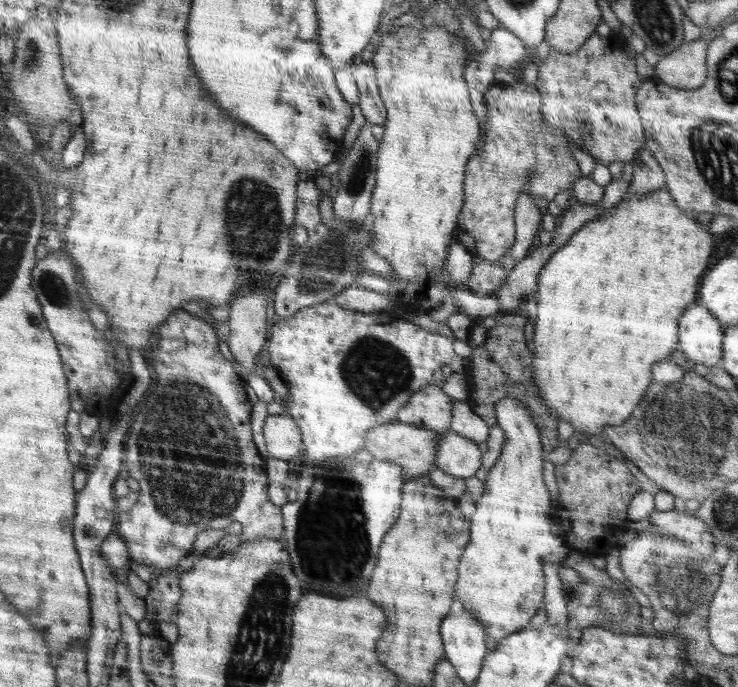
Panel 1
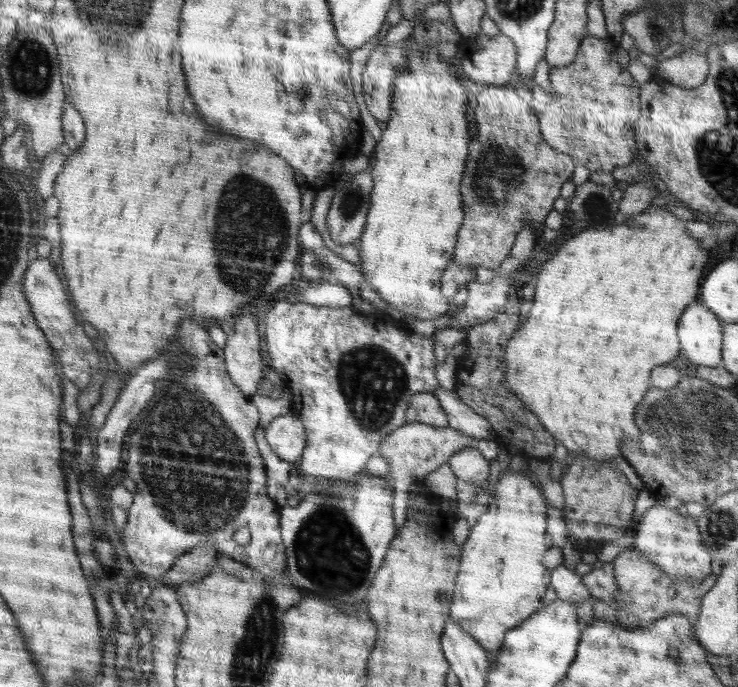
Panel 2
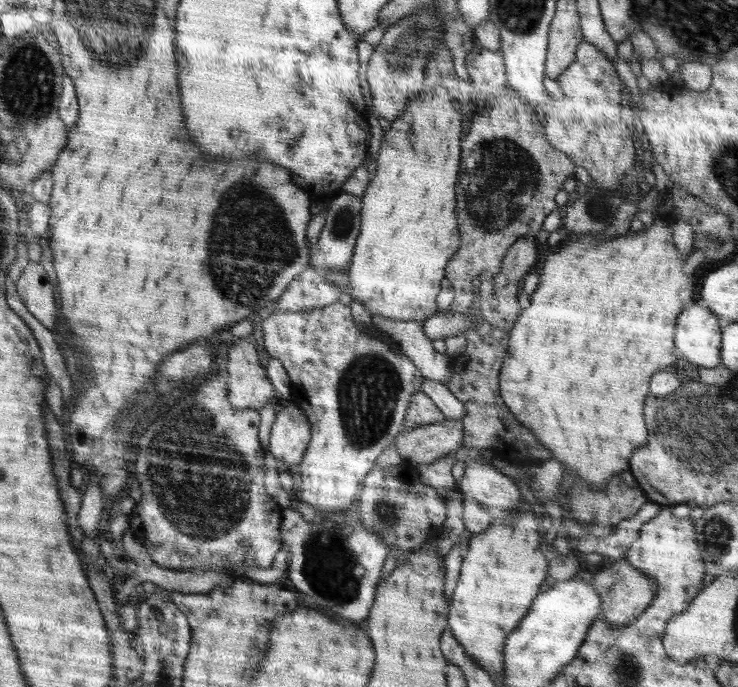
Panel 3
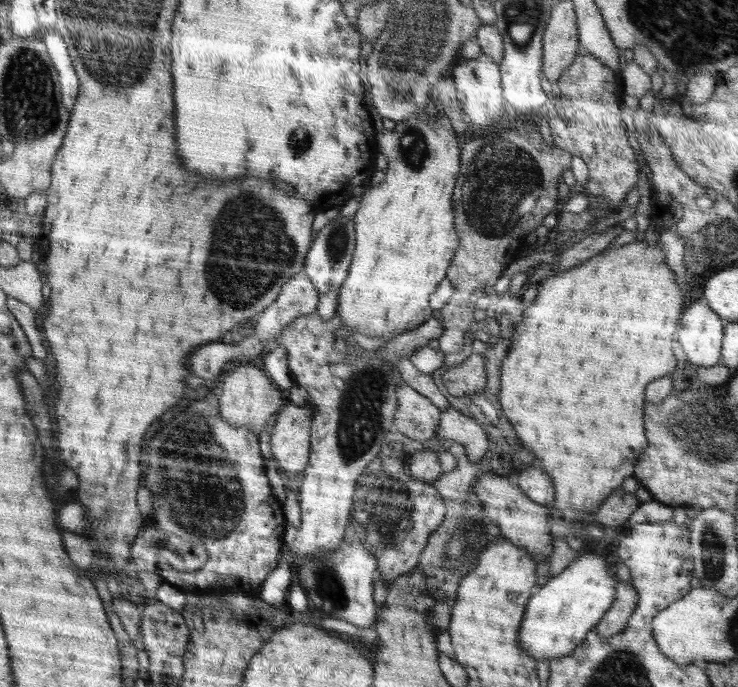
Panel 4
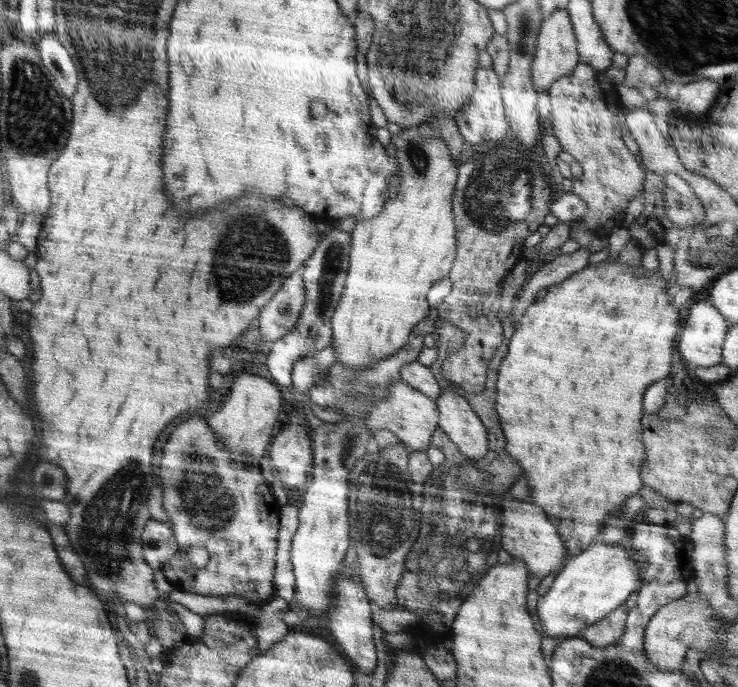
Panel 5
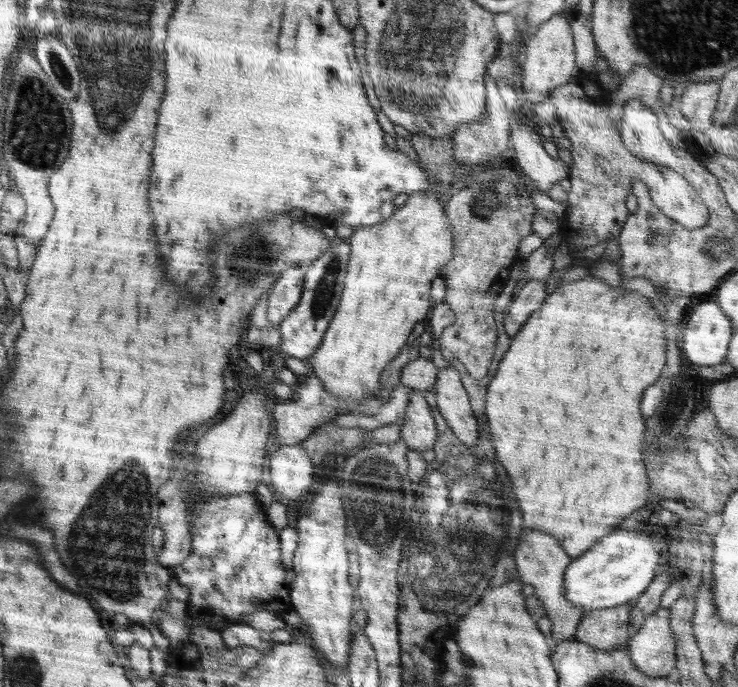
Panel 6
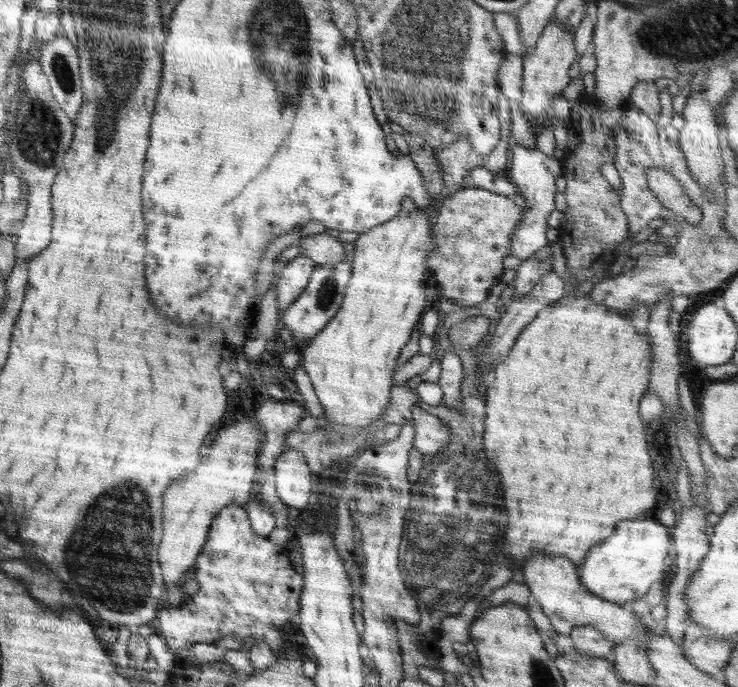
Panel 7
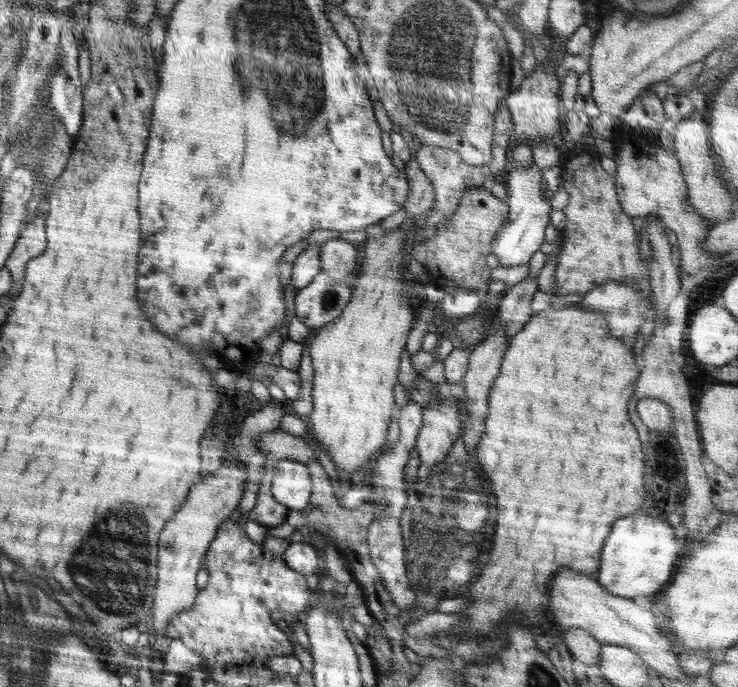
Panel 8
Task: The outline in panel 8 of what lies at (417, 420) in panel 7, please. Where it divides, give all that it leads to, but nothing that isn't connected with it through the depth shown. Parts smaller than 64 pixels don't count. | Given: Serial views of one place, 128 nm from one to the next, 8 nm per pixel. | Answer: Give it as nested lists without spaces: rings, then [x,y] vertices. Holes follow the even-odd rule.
[[[433,396],[422,411],[422,428],[417,436],[415,448],[422,464],[430,466],[445,459],[450,447],[461,434],[461,422],[457,402],[439,401]]]

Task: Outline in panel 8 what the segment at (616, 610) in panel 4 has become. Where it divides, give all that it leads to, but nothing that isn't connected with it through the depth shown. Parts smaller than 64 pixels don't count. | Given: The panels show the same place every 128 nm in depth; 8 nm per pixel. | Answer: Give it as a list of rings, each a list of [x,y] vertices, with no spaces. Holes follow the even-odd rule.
[[[581,628],[567,629],[561,637],[569,652],[586,665],[598,664],[601,655],[601,642]]]

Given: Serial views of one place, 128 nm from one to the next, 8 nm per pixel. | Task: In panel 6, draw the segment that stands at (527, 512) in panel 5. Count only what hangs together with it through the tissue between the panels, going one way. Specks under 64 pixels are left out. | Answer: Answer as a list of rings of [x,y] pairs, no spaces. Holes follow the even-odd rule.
[[[536,528],[536,530],[522,530],[520,536],[518,536],[518,544],[516,544],[513,552],[514,560],[516,560],[516,569],[520,575],[519,581],[534,588],[534,594],[540,598],[540,603],[547,611],[546,618],[552,622],[552,640],[556,644],[572,640],[578,623],[581,622],[584,616],[584,611],[578,605],[568,603],[564,596],[564,574],[574,558],[568,556],[562,550],[560,542],[556,542],[546,532],[540,532],[540,528]]]

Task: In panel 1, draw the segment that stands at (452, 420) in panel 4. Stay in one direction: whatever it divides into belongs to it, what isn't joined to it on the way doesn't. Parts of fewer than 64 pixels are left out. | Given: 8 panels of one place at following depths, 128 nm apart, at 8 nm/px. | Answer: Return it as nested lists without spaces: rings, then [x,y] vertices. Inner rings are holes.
[[[396,421],[381,424],[370,430],[365,436],[365,450],[378,460],[387,460],[399,464],[402,467],[403,480],[405,481],[419,477],[434,468],[437,440],[440,437],[440,433],[436,431]]]

